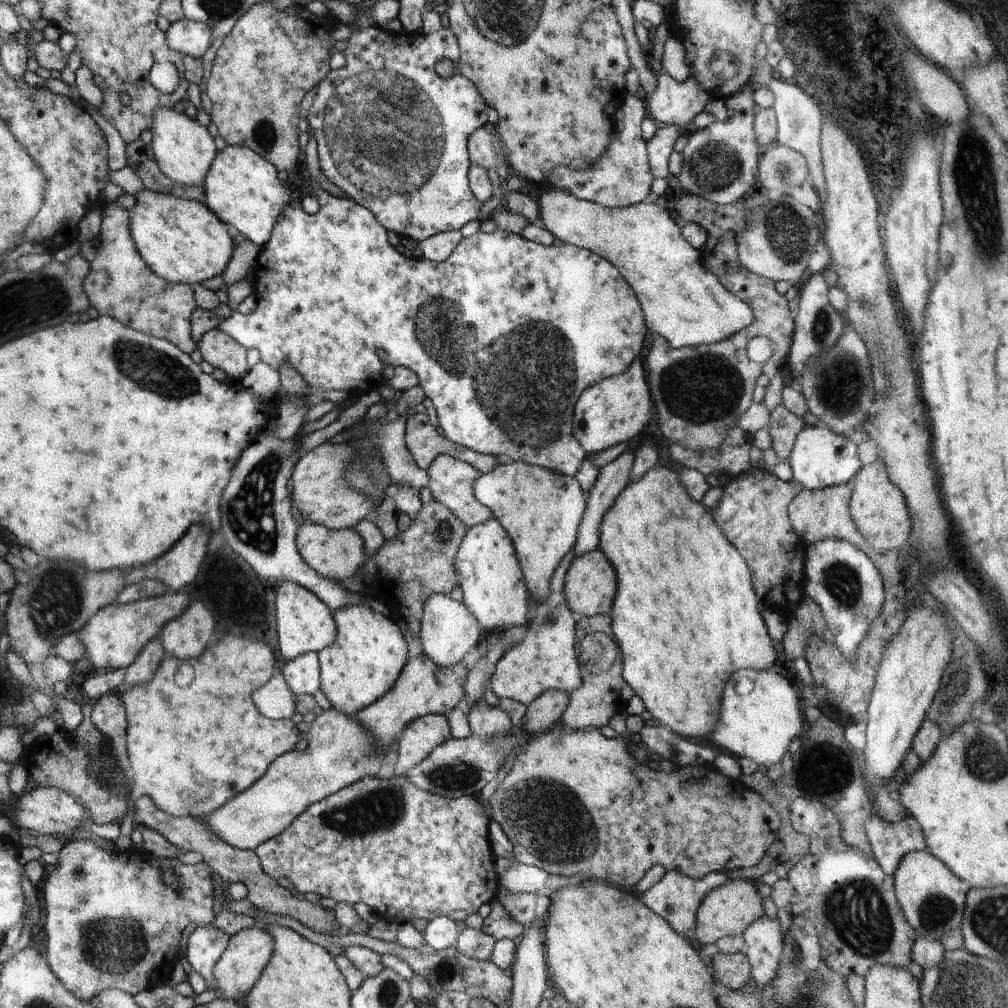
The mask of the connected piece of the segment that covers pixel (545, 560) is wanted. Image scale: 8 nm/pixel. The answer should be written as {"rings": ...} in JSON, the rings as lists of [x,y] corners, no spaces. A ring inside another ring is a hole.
{"rings":[[[522,461],[498,464],[490,472],[480,475],[473,486],[473,493],[478,502],[493,512],[493,517],[501,521],[504,530],[511,538],[522,569],[529,598],[532,602],[542,602],[549,593],[549,584],[556,567],[567,552],[576,544],[578,532],[586,505],[586,493],[578,481],[565,474],[556,474],[550,469],[531,465]]]}

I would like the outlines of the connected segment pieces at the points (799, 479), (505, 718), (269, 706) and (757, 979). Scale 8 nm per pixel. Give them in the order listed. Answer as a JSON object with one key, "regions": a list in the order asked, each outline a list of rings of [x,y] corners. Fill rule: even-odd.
{"regions":[[[[806,424],[796,437],[789,454],[793,480],[802,488],[816,490],[844,484],[858,474],[863,467],[857,455],[857,446],[849,437],[832,432],[827,426]]],[[[484,698],[478,699],[466,709],[471,731],[480,738],[489,739],[496,735],[508,735],[512,728],[510,716],[500,706],[493,707]]],[[[279,669],[274,671],[268,684],[252,694],[254,704],[266,718],[280,719],[290,719],[295,713],[295,697]]],[[[764,914],[758,917],[743,932],[748,944],[746,956],[751,966],[752,987],[763,987],[775,978],[780,965],[785,933],[777,918]]]]}

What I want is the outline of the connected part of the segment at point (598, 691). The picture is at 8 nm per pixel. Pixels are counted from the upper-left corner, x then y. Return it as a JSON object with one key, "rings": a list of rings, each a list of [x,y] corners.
{"rings":[[[618,653],[609,670],[600,672],[600,674],[592,674],[592,676],[584,676],[584,684],[568,694],[569,703],[563,712],[560,723],[571,729],[583,729],[586,727],[600,729],[602,726],[609,724],[609,720],[614,714],[626,711],[628,701],[635,695],[635,692],[622,678],[622,667],[623,657]]]}

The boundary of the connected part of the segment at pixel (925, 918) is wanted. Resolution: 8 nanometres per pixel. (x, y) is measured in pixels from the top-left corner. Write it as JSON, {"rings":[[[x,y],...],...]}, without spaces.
{"rings":[[[928,848],[904,855],[893,878],[898,904],[918,937],[940,941],[949,930],[961,926],[966,893],[971,886],[956,876]]]}

